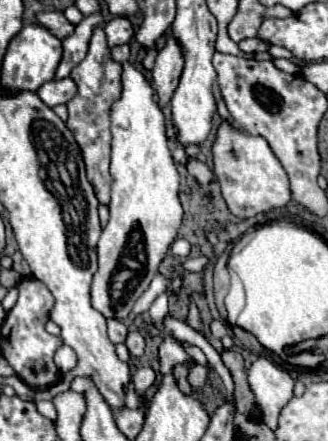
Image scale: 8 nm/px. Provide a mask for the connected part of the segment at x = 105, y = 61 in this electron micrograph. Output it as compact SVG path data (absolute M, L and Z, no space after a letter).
M95 28L95 36L91 36L89 52L71 70L71 80L77 84L77 94L71 102L67 102L69 120L67 128L75 136L91 186L95 188L99 204L109 204L109 190L111 190L111 176L109 176L109 152L111 152L111 126L109 126L109 108L119 98L121 92L121 64L113 62L111 50L107 48L107 40L103 36L103 28Z

